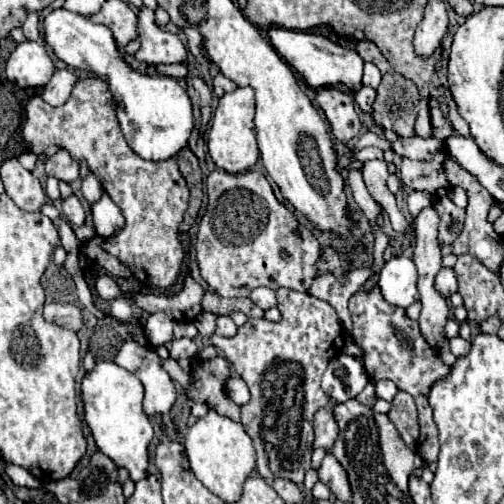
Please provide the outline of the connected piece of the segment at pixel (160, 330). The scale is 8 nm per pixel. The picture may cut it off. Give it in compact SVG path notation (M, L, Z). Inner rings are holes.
M153 313L145 323L145 335L151 345L167 345L173 339L173 321L165 313Z

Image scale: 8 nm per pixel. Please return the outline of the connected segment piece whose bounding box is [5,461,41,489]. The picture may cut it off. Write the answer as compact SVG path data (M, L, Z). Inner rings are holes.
M5 461L5 473L7 473L9 479L11 479L15 485L19 485L19 487L27 487L27 489L39 489L39 487L41 487L41 483L39 483L27 469L17 467L17 465L13 465L13 463L7 463L7 461Z

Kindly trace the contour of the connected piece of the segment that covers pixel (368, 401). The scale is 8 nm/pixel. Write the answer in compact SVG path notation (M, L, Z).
M367 383L367 387L355 397L359 403L363 403L363 405L367 405L367 407L373 407L373 403L375 403L375 387L373 387L373 383Z

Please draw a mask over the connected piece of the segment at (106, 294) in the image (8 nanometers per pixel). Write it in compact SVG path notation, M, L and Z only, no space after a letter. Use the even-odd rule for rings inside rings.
M103 275L103 277L99 277L97 279L97 293L99 293L99 297L101 299L115 299L115 297L121 297L123 293L119 291L119 287L117 287L117 283L113 281L113 277L109 277L109 275Z

